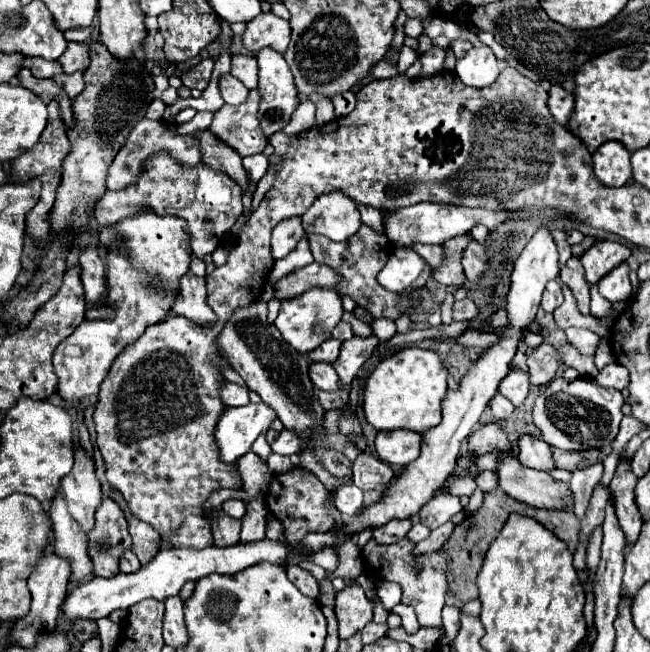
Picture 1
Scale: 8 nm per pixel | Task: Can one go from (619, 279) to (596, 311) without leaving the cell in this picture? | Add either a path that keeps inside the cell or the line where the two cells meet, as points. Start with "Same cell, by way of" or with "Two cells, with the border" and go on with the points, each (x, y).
Two cells, with the border (597, 284), (599, 286), (599, 293), (605, 299), (607, 299), (607, 301), (610, 301), (612, 303)

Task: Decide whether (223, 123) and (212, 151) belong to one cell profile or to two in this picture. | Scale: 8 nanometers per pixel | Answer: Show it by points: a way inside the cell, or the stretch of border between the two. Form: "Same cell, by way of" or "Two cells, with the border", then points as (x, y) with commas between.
Two cells, with the border (208, 130), (208, 132), (212, 133), (212, 136), (216, 137), (216, 140), (219, 140), (222, 144), (228, 145), (228, 148), (235, 150), (242, 158)

